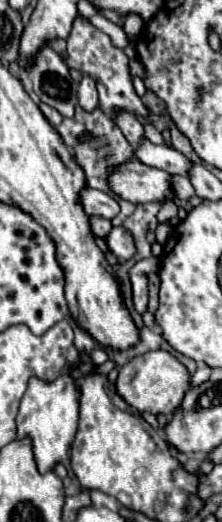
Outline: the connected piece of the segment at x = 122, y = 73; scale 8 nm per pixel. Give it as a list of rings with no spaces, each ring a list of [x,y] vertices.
[[[77,16],[73,22],[73,30],[67,38],[67,64],[69,68],[81,70],[83,74],[89,74],[95,82],[97,82],[97,92],[99,92],[99,108],[103,110],[103,114],[111,120],[115,120],[117,110],[125,110],[131,112],[133,116],[145,120],[147,118],[147,108],[143,106],[141,98],[135,94],[131,76],[129,76],[129,66],[127,66],[127,56],[123,54],[123,50],[115,48],[109,40],[107,34],[103,34],[101,30],[97,30],[95,26],[91,26],[85,18]]]

